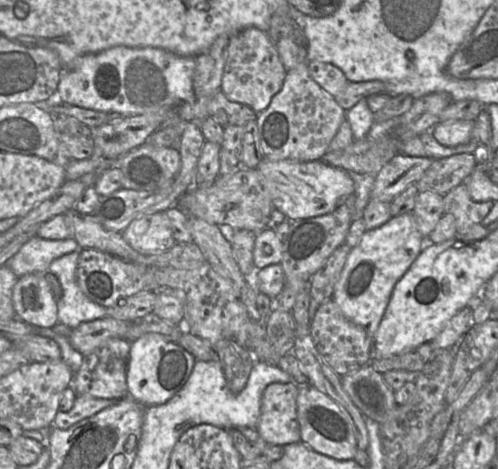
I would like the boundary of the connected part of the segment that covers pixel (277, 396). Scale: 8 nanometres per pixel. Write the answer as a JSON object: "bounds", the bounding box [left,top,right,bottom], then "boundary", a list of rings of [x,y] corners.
{"bounds":[256,382,300,447],"boundary":[[[294,382],[271,383],[264,389],[256,430],[266,444],[284,447],[300,441],[297,395],[298,386]]]}

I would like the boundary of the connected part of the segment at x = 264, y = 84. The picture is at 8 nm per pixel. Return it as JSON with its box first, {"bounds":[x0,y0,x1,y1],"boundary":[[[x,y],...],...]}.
{"bounds":[221,27,286,114],"boundary":[[[246,27],[230,34],[221,83],[221,92],[229,101],[247,105],[259,114],[281,90],[286,73],[277,49],[265,31]]]}

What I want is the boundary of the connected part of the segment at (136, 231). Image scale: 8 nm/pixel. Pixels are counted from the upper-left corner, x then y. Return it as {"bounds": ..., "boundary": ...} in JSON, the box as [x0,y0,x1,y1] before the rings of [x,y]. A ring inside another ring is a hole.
{"bounds":[121,211,176,253],"boundary":[[[165,211],[134,219],[121,234],[134,250],[141,253],[161,253],[176,244]]]}

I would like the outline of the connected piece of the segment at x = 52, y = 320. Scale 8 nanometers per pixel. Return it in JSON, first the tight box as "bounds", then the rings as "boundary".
{"bounds":[12,273,58,328],"boundary":[[[44,273],[19,277],[12,302],[16,317],[31,326],[52,328],[58,323],[57,298]]]}

